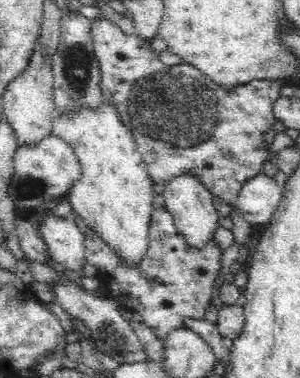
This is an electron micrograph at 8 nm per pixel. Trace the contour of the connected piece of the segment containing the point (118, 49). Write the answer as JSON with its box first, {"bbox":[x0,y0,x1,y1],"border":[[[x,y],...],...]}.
{"bbox":[92,17,284,204],"border":[[[106,17],[92,19],[92,42],[101,72],[102,98],[108,100],[111,104],[115,104],[116,109],[119,110],[119,116],[123,124],[131,130],[136,140],[136,148],[146,163],[146,169],[148,175],[153,180],[153,184],[164,186],[168,179],[188,172],[189,174],[195,174],[196,177],[200,177],[200,181],[208,187],[212,195],[220,196],[228,204],[236,203],[244,184],[250,178],[263,174],[262,168],[264,168],[266,160],[276,160],[276,155],[272,154],[268,148],[269,146],[264,144],[264,133],[269,129],[273,129],[273,125],[277,122],[273,109],[274,104],[281,98],[280,88],[282,88],[284,83],[280,80],[255,80],[243,85],[230,85],[229,88],[228,85],[216,84],[216,81],[212,81],[210,77],[206,76],[200,69],[193,67],[192,64],[184,62],[172,66],[163,65],[158,59],[158,53],[152,49],[152,45],[150,45],[148,40],[141,39],[136,35],[124,34],[124,31],[118,25],[112,24]]]}

